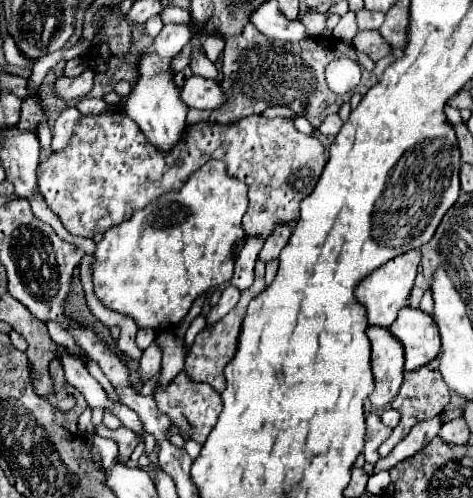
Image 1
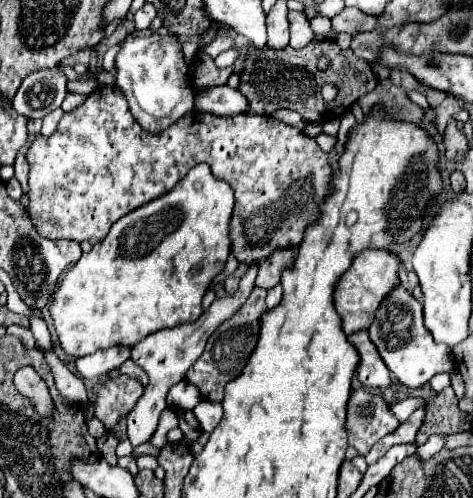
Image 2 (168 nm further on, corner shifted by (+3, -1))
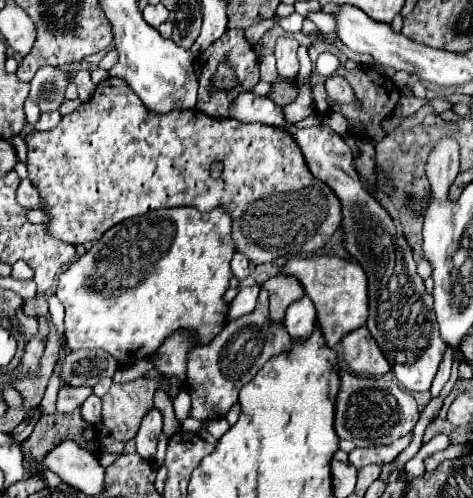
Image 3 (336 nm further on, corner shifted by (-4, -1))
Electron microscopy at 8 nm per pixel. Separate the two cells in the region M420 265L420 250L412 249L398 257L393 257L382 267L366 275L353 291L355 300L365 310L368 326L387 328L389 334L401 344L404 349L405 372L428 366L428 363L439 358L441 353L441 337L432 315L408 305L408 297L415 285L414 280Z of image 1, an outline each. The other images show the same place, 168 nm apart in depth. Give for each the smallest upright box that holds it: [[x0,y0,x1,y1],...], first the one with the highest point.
[[353,249,421,328],[387,304,441,372]]

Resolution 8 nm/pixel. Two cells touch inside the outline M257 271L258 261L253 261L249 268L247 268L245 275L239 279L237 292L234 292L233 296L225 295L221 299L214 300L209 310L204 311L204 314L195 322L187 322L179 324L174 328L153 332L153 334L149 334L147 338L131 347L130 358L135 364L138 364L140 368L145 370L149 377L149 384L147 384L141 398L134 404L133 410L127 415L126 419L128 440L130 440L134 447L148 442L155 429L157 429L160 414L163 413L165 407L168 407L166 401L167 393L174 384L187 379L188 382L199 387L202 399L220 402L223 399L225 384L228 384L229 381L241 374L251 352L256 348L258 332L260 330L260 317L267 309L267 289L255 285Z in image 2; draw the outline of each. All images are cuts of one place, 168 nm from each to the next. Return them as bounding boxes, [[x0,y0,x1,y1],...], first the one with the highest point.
[[126,261,258,447],[186,285,267,402]]

